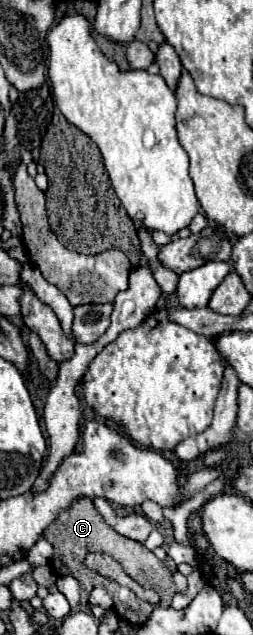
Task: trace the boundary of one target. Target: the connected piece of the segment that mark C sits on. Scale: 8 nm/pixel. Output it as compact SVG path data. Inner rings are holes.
M80 497L76 501L72 501L72 505L68 509L64 509L56 521L52 521L52 525L48 525L48 529L42 533L42 537L46 541L52 543L54 547L54 555L52 555L52 571L62 577L62 575L74 575L84 587L92 587L94 581L94 573L88 571L82 565L82 559L92 551L92 553L106 553L110 555L114 561L118 561L124 571L138 581L144 589L154 589L156 593L160 593L162 597L162 607L170 607L172 597L176 595L176 587L172 583L172 573L166 569L166 565L154 557L152 551L148 551L142 543L128 539L124 535L120 535L118 531L114 531L104 517L94 509L92 499L88 497Z

